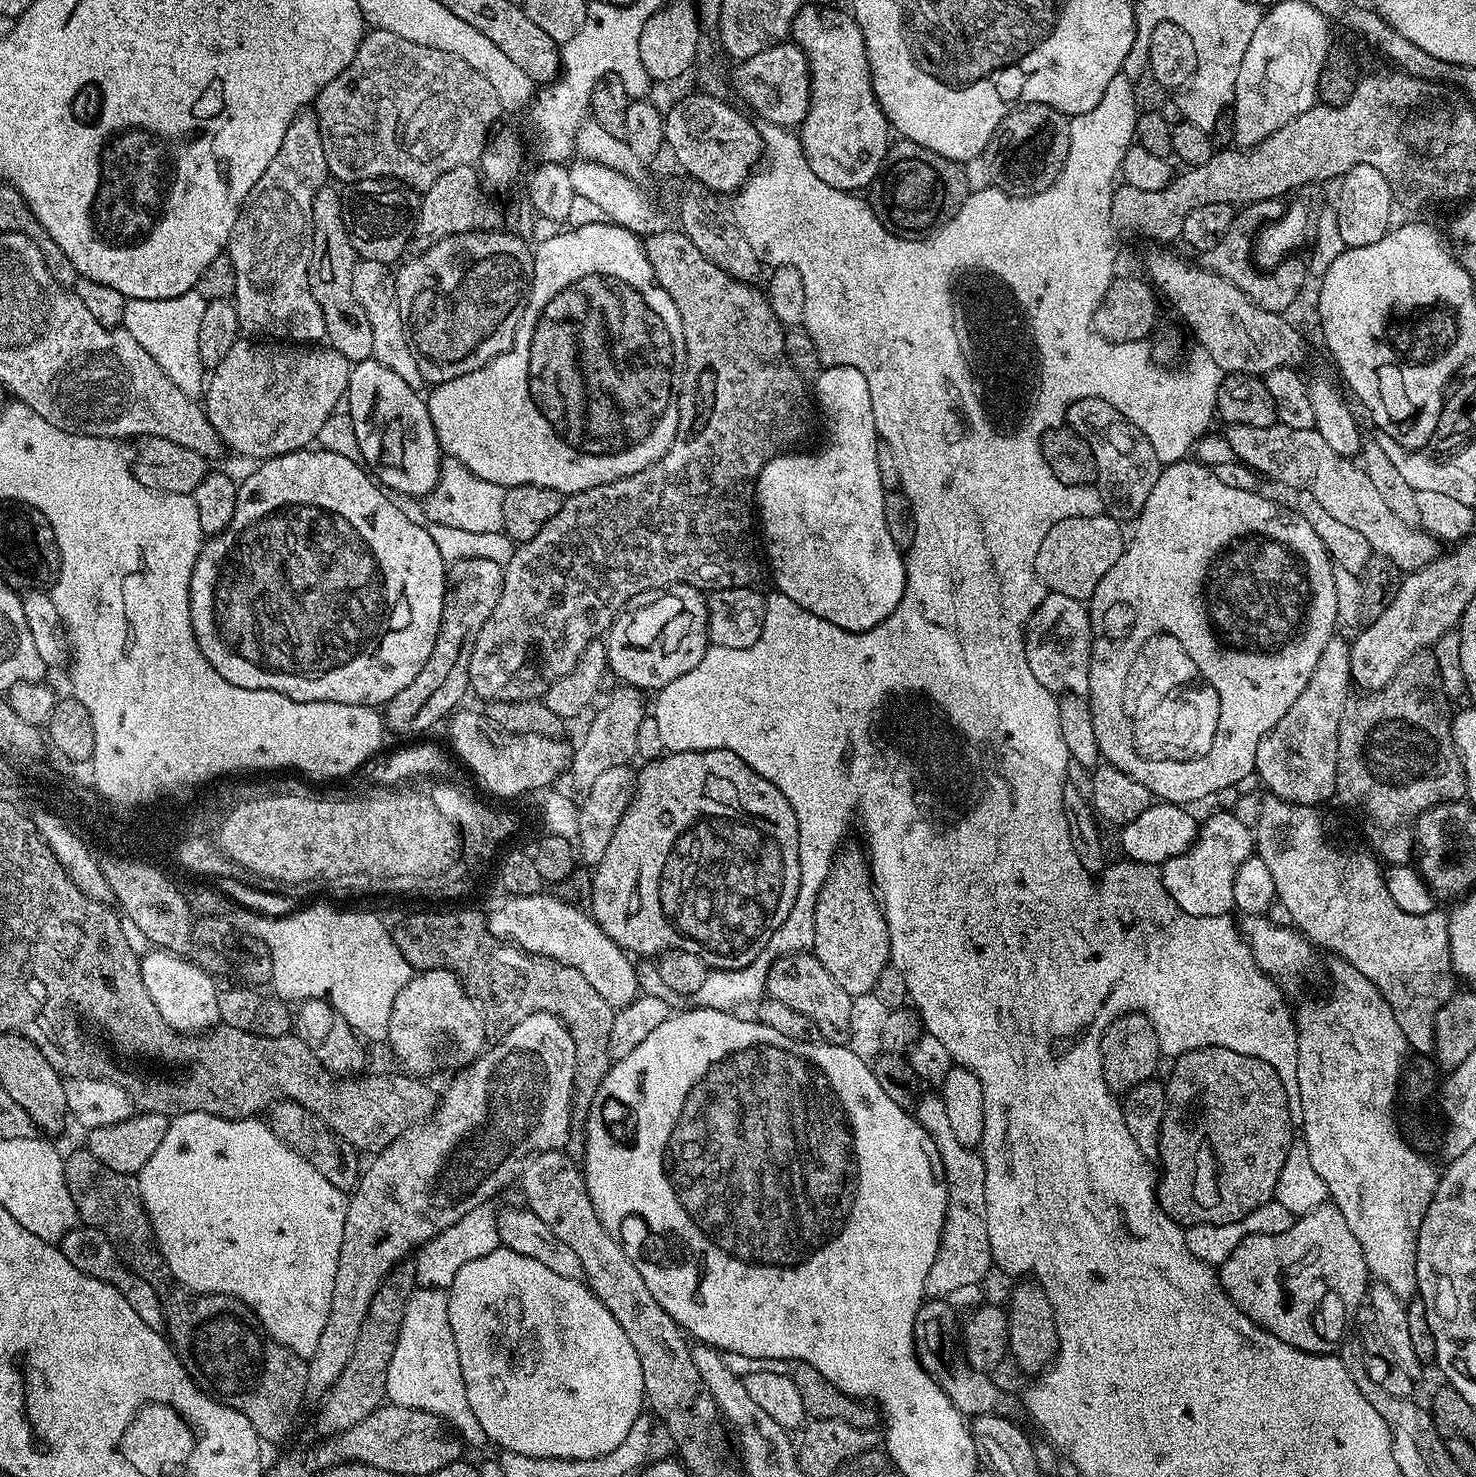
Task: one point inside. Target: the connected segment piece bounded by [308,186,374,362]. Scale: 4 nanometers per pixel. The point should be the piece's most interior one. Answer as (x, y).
(346, 328)

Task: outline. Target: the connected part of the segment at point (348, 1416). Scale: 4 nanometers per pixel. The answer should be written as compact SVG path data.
M401 1262L390 1270L390 1274L386 1274L374 1298L370 1298L370 1310L366 1310L366 1318L362 1318L362 1330L358 1330L354 1354L350 1354L350 1362L346 1362L342 1374L338 1374L336 1381L322 1397L324 1405L316 1416L316 1428L321 1432L321 1437L339 1436L341 1432L350 1430L350 1426L358 1426L362 1418L366 1418L385 1403L387 1367L390 1366L394 1346L398 1346L398 1334L402 1330L406 1302L417 1284L417 1265L412 1262Z

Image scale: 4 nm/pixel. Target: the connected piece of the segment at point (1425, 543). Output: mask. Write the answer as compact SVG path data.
M1277 422L1261 428L1230 424L1227 425L1226 431L1228 431L1228 448L1232 451L1229 453L1235 459L1248 465L1253 472L1261 477L1267 478L1269 476L1270 479L1277 480L1278 483L1285 484L1286 487L1292 488L1291 490L1296 492L1314 494L1314 498L1318 498L1319 504L1326 509L1326 514L1338 518L1338 522L1343 522L1346 526L1352 527L1353 530L1358 530L1358 534L1362 534L1362 538L1366 538L1366 542L1370 542L1373 553L1390 558L1390 562L1394 562L1394 566L1398 566L1401 573L1416 572L1441 555L1441 541L1425 531L1424 528L1407 524L1402 522L1402 518L1397 518L1390 511L1390 506L1386 506L1386 502L1382 502L1382 497L1378 494L1377 488L1370 482L1363 467L1356 465L1355 468L1352 465L1355 463L1349 457L1337 454L1326 443L1326 438L1322 438L1322 434L1318 434L1315 428L1294 430L1294 426L1286 426Z

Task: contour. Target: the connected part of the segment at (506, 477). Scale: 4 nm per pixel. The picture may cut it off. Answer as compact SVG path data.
M599 223L584 224L581 228L572 228L557 236L545 235L534 248L532 287L528 290L528 300L520 319L520 331L516 333L512 349L491 360L484 368L462 374L458 378L450 378L450 382L435 385L431 389L432 393L427 393L430 422L434 426L441 453L462 462L466 470L478 474L478 478L486 478L486 482L494 482L503 488L533 484L565 494L585 492L594 486L609 484L618 478L633 476L646 470L646 466L658 462L658 458L662 458L662 454L666 454L666 450L670 450L674 442L680 417L678 402L686 359L686 342L678 306L674 306L674 298L670 298L670 294L666 294L666 290L662 290L662 286L654 278L654 270L650 266L650 258L646 258L644 253L641 237L617 224Z

